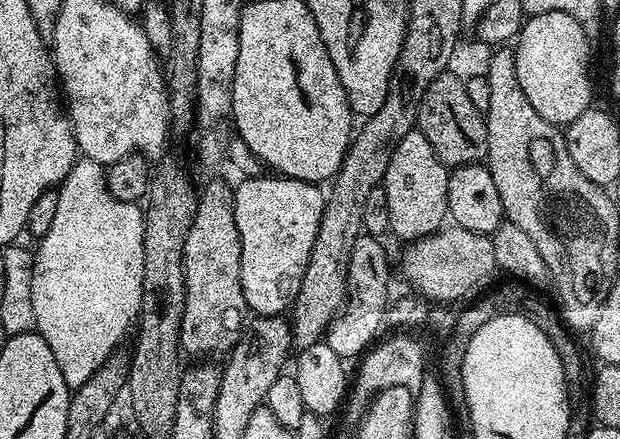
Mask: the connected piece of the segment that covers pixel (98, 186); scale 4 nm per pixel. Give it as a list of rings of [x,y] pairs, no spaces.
[[[82,156],[74,163],[62,185],[56,190],[58,202],[56,217],[52,220],[52,228],[37,239],[36,249],[33,251],[34,271],[32,272],[32,307],[35,312],[34,330],[45,340],[48,348],[52,348],[52,356],[56,356],[56,364],[60,364],[60,372],[64,372],[64,380],[69,384],[71,391],[80,389],[91,378],[96,370],[110,358],[111,354],[119,349],[118,346],[126,338],[126,333],[131,333],[132,327],[138,320],[138,309],[142,303],[142,281],[144,280],[144,228],[146,215],[143,207],[137,202],[118,200],[108,190],[106,183],[106,170],[103,163],[93,162],[90,158]]]

